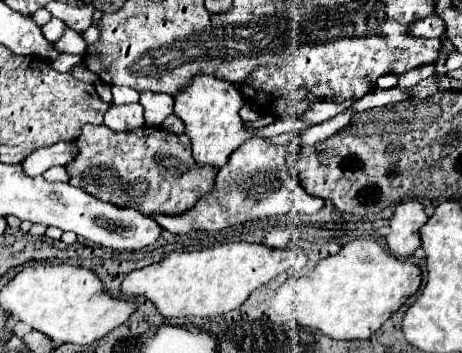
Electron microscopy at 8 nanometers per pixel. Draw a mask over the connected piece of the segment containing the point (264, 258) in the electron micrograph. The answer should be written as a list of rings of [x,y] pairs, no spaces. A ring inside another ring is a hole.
[[[228,242],[194,252],[172,252],[156,264],[130,272],[122,282],[122,294],[146,296],[166,318],[226,314],[238,310],[256,288],[290,270],[298,254],[302,254],[302,268],[306,268],[308,256],[298,246],[280,250],[264,244]]]

